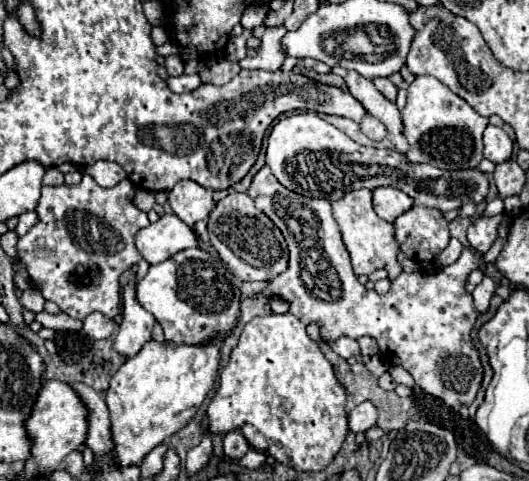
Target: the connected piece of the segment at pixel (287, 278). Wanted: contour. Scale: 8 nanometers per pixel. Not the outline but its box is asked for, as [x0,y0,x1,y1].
[248,166,482,410]

